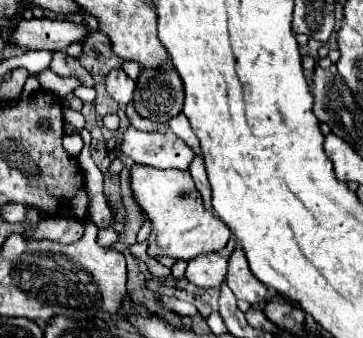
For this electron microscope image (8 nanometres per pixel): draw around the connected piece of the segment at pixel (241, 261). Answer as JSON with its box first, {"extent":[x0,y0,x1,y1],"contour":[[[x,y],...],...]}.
{"extent":[225,248,269,306],"contour":[[[235,248],[229,258],[229,270],[227,270],[225,282],[239,300],[247,300],[255,306],[263,304],[269,298],[269,290],[249,270],[247,258],[241,248]]]}

